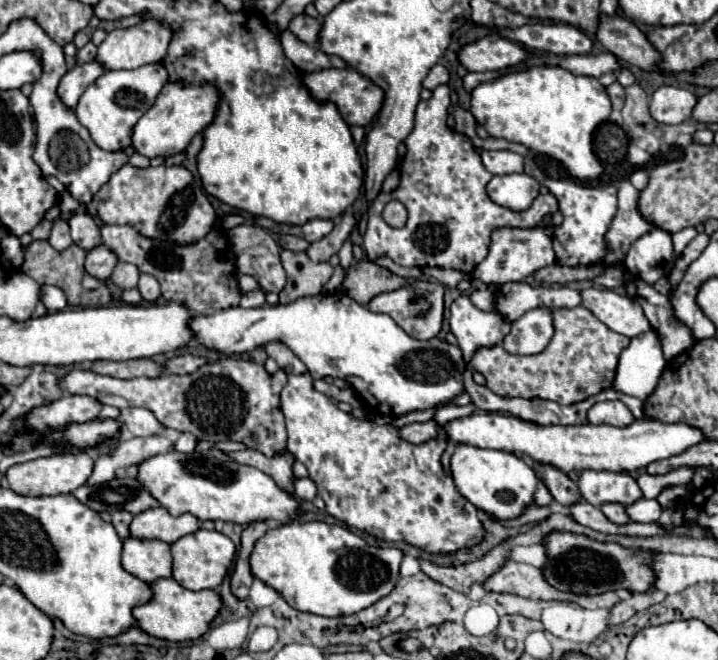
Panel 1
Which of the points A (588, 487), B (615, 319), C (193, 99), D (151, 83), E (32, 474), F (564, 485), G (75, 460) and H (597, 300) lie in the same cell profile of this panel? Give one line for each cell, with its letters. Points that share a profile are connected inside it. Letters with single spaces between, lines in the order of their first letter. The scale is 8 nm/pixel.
A
B H
C
D
E G
F

